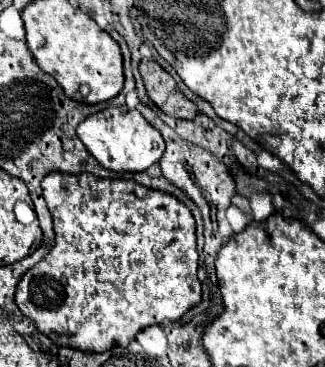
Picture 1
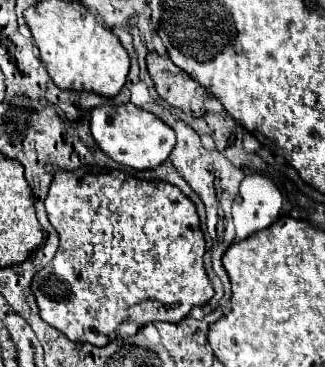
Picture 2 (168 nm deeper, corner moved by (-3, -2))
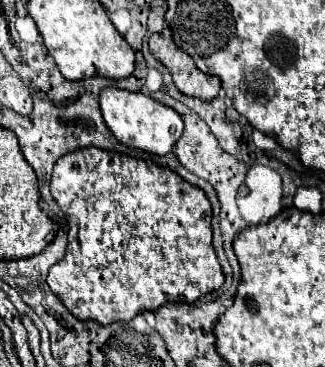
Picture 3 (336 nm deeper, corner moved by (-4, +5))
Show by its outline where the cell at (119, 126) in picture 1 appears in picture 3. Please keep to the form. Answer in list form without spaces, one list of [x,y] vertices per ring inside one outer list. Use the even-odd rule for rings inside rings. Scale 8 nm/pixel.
[[[106,87],[100,93],[100,109],[102,109],[108,129],[114,133],[114,137],[118,141],[122,141],[128,147],[136,147],[136,149],[142,149],[142,151],[148,151],[154,155],[168,155],[172,151],[172,147],[176,145],[176,141],[180,139],[182,129],[184,129],[180,115],[172,107],[154,101],[152,97],[148,97],[140,91],[134,93],[134,91],[126,91],[126,89]]]

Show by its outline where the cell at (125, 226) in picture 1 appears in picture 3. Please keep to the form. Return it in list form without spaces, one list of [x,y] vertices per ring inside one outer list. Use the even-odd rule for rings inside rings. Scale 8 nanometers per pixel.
[[[84,147],[84,149],[76,149],[64,157],[60,157],[54,165],[54,173],[52,173],[52,181],[50,181],[50,193],[56,199],[58,207],[62,209],[62,213],[68,219],[68,247],[66,247],[66,255],[64,259],[60,259],[56,265],[50,267],[48,273],[48,285],[50,289],[60,297],[60,301],[68,307],[68,311],[82,319],[82,321],[98,321],[100,325],[108,325],[114,321],[130,321],[132,317],[136,317],[140,311],[156,311],[158,307],[162,307],[164,303],[174,303],[174,301],[184,301],[184,303],[194,303],[198,301],[202,295],[212,293],[216,289],[222,287],[224,283],[224,271],[222,265],[218,263],[218,257],[214,253],[212,247],[212,205],[206,197],[206,193],[188,183],[186,179],[182,179],[178,173],[174,173],[168,167],[162,167],[154,161],[144,161],[144,159],[134,159],[128,155],[120,155],[120,153],[112,153],[106,149],[96,149],[96,147]]]

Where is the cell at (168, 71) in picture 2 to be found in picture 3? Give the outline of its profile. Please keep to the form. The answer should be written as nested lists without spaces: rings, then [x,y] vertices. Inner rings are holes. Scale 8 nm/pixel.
[[[154,33],[148,39],[150,51],[170,69],[176,87],[190,97],[198,97],[204,101],[214,99],[220,93],[220,79],[216,75],[202,73],[192,57],[184,53],[172,39],[166,39],[162,33]]]

